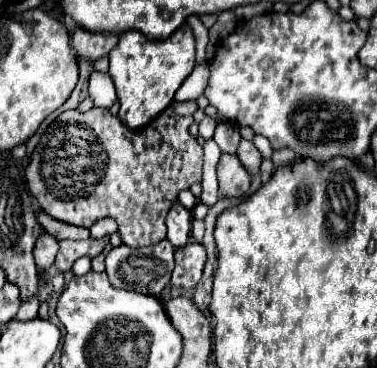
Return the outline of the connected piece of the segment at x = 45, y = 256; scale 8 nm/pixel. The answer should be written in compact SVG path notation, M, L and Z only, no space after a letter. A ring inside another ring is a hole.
M42 231L42 235L38 237L38 241L34 245L34 251L32 251L36 265L46 271L54 263L56 253L58 253L58 241L50 233Z

